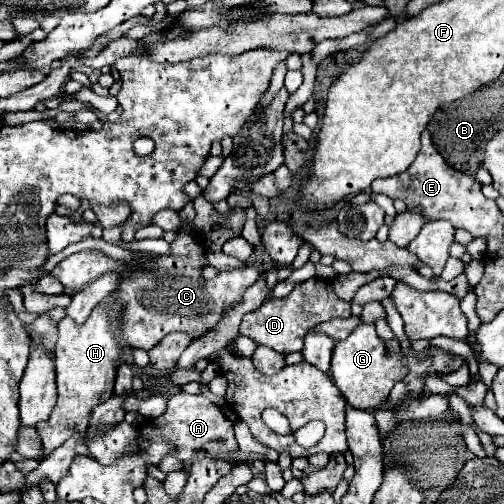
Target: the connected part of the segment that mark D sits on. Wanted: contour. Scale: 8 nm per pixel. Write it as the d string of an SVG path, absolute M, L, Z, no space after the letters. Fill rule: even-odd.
M311 278L293 288L293 292L281 300L271 298L263 306L259 306L255 312L249 312L243 316L239 332L255 340L257 344L269 346L275 352L289 354L289 352L301 352L303 338L307 328L313 328L319 322L327 322L333 318L349 318L351 316L351 304L341 300L335 290L331 288L329 280Z

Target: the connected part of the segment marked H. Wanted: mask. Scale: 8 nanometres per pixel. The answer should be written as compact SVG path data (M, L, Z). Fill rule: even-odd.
M97 304L89 318L79 326L69 316L59 322L59 340L55 348L55 368L57 368L57 404L47 422L37 424L37 432L43 436L45 456L59 448L75 432L85 432L89 424L89 414L93 406L109 400L113 396L113 384L117 376L117 362L123 356L123 348L117 344L111 328L109 308Z

